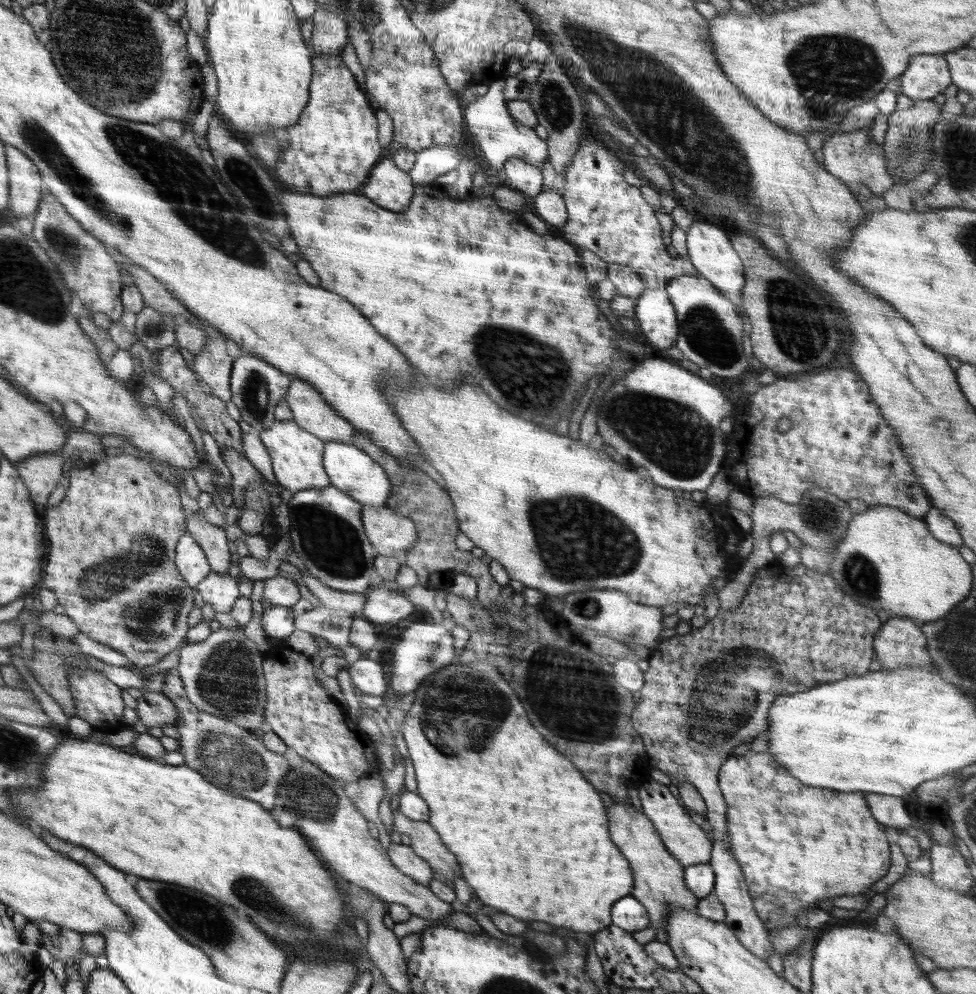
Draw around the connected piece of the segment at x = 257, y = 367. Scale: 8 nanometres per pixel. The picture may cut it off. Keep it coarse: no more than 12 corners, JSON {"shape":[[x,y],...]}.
{"shape":[[244,354],[232,365],[231,401],[260,433],[292,377]]}

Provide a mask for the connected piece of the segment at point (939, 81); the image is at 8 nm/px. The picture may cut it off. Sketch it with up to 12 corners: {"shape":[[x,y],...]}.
{"shape":[[940,55],[913,56],[903,94],[933,99],[952,84]]}

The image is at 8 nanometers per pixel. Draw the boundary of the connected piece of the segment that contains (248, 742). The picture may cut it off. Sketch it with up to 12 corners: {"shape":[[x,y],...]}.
{"shape":[[177,669],[177,710],[183,764],[260,806],[290,765],[261,737],[196,708]]}

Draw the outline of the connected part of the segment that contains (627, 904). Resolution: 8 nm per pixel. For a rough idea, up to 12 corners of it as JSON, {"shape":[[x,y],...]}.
{"shape":[[632,896],[612,908],[611,924],[631,932],[651,926]]}

